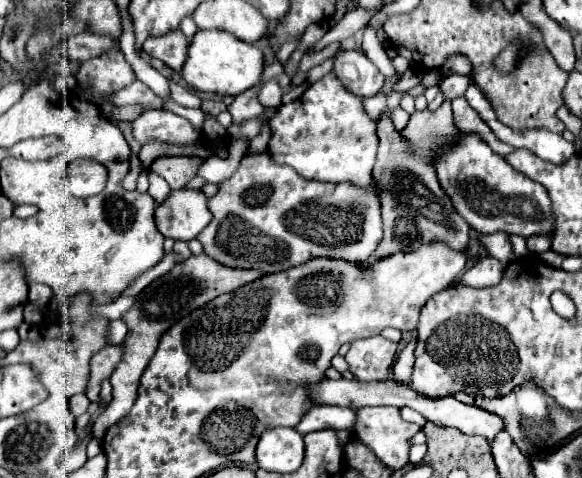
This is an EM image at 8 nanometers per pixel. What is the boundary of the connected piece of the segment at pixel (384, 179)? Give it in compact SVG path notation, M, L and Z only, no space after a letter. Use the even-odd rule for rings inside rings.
M390 119L378 121L378 159L374 165L374 181L380 185L382 199L382 223L384 223L384 239L376 247L370 259L360 263L360 269L368 269L368 265L392 255L392 253L410 253L428 241L444 241L450 249L468 251L470 225L452 209L452 201L448 201L444 189L440 189L436 169L426 165L420 155L410 151L408 141L402 141L396 133Z

